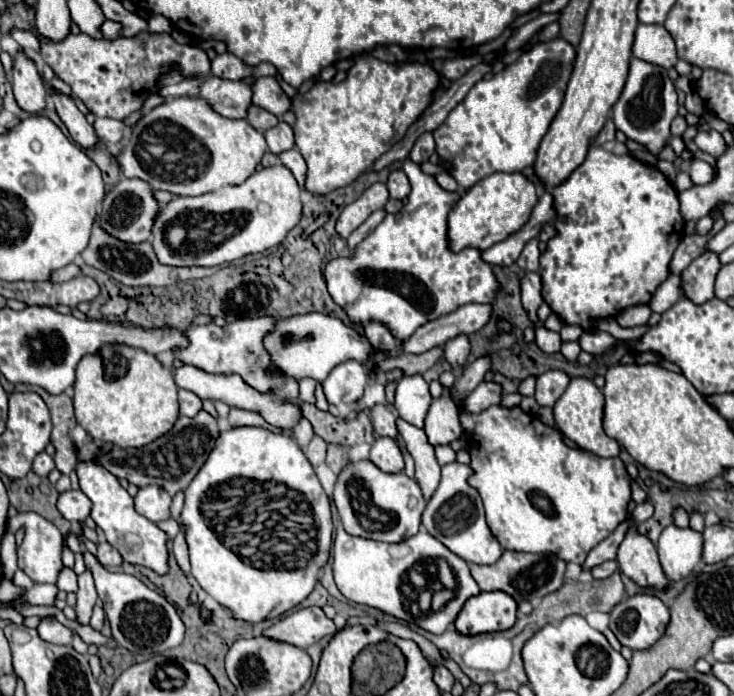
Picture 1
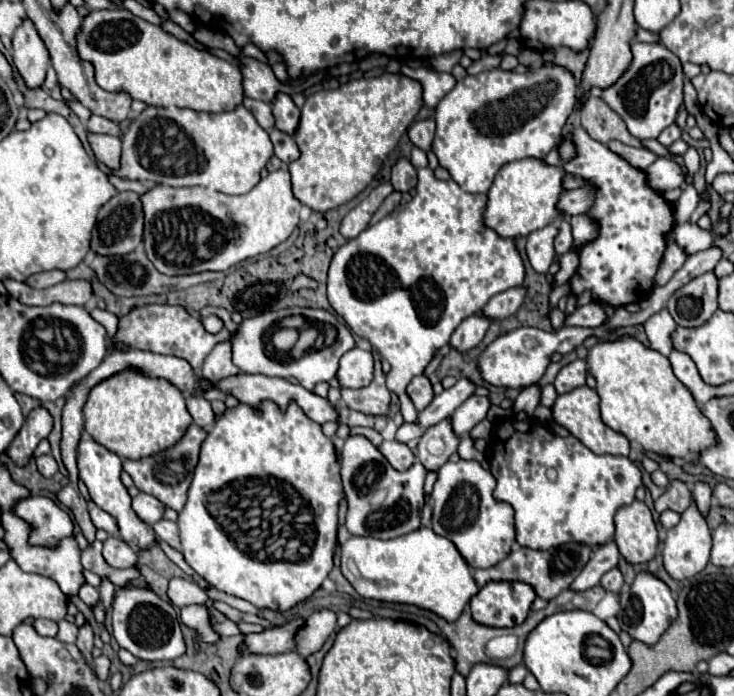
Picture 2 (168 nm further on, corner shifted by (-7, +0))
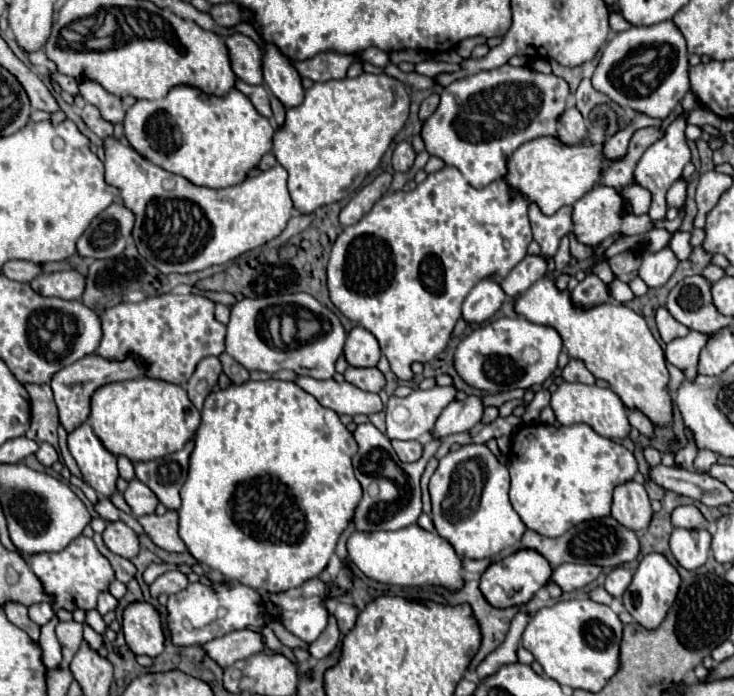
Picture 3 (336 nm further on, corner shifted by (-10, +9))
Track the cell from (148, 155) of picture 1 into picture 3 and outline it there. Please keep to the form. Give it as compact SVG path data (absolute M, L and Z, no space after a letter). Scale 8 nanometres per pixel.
M176 86L162 100L138 100L124 118L124 136L136 152L168 172L210 188L244 182L248 172L272 150L274 132L270 120L260 116L236 88L228 96L216 98L192 86Z

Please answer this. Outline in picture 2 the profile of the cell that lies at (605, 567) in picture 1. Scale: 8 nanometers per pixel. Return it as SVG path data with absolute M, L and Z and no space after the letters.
M617 567L611 569L611 571L607 571L607 573L601 577L601 585L605 587L605 591L619 595L619 591L621 591L621 587L623 587L623 575L621 575L621 571L619 571Z

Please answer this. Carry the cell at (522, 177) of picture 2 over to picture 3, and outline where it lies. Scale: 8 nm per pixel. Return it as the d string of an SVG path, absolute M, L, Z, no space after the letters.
M598 120L592 124L588 138L580 146L564 146L558 138L546 136L522 144L508 160L506 184L512 192L522 194L528 202L538 204L542 214L552 216L562 206L572 206L580 200L590 188L596 186L600 178L600 152L604 142L604 122Z

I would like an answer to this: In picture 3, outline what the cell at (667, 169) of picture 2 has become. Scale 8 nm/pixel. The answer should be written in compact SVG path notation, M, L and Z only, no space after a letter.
M682 114L680 118L676 118L666 130L664 130L664 138L654 142L644 154L642 158L638 160L636 164L636 170L634 170L634 180L636 184L640 184L642 188L650 190L652 192L652 206L650 206L650 212L648 216L658 222L658 220L664 220L666 218L666 192L668 188L682 176L682 170L684 166L690 162L690 150L686 146L686 136L684 136L684 128L686 128L686 116Z

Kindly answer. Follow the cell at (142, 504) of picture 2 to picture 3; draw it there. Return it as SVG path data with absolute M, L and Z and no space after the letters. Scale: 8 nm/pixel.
M130 480L128 490L124 492L124 500L128 502L128 506L132 508L132 514L136 518L144 516L144 514L154 514L156 506L158 506L158 498L154 492L150 492L150 488L146 484L142 484L140 480Z

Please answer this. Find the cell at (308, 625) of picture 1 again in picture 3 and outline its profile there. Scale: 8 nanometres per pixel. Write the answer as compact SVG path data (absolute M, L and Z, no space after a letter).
M244 628L242 632L230 632L230 636L220 636L218 640L206 642L204 650L220 666L228 668L236 660L244 660L252 654L262 652L264 650L264 638L260 632Z

